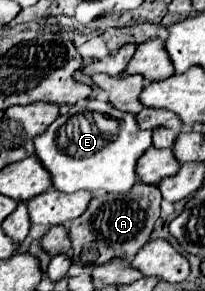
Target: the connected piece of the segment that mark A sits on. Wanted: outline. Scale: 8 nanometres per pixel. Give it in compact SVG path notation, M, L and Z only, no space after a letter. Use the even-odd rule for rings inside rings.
M136 182L132 192L128 194L94 196L86 212L80 218L72 220L72 224L68 224L68 236L72 242L72 262L82 262L82 250L88 244L96 246L96 258L92 260L92 264L106 264L114 258L132 260L136 252L148 242L152 226L160 218L160 202L160 190L142 182Z

